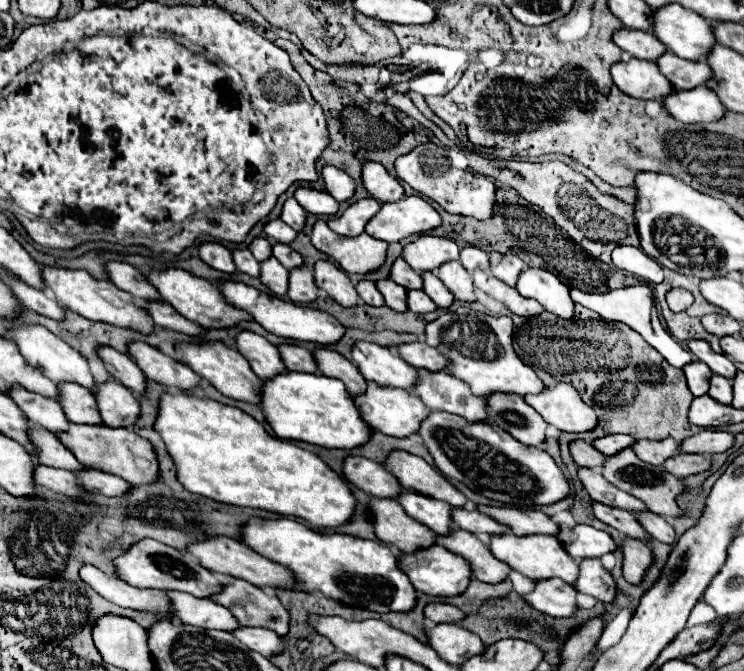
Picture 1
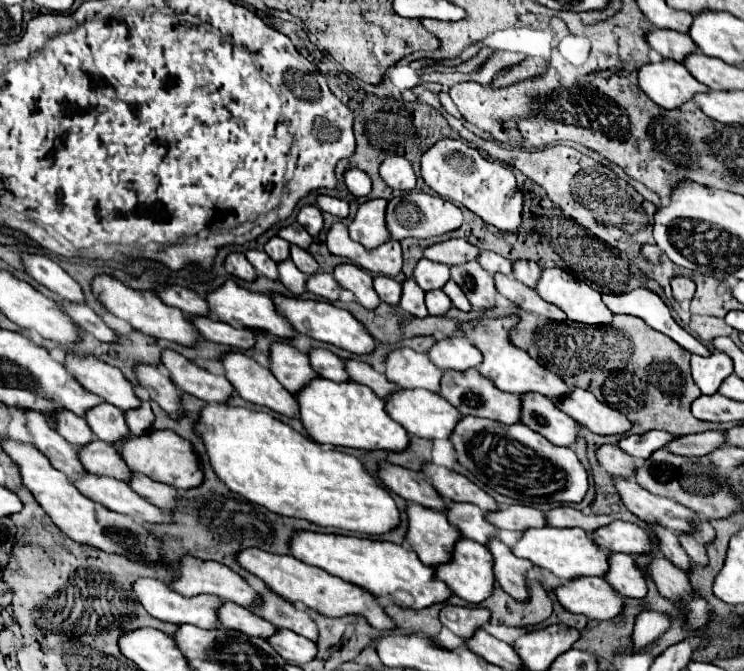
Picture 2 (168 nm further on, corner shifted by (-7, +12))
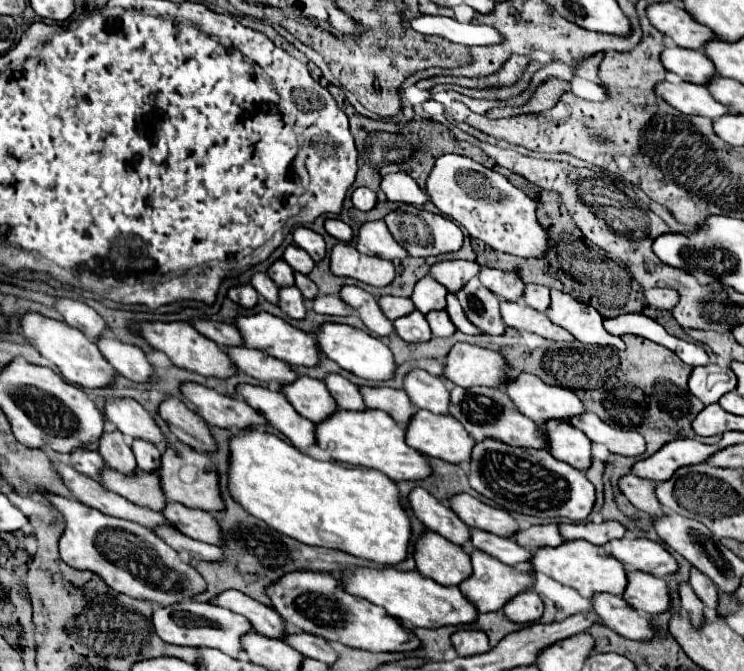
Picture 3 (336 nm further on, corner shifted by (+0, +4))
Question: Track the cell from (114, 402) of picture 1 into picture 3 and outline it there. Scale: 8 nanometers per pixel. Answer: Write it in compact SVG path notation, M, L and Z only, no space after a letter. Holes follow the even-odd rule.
M134 440L132 442L132 452L136 456L136 462L142 470L152 472L160 464L160 450L156 444L148 444L148 440Z

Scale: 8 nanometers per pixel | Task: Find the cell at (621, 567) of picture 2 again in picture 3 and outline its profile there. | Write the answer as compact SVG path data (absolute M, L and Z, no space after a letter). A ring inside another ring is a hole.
M640 570L628 572L628 588L624 590L622 598L632 608L648 614L660 614L670 606L666 582Z

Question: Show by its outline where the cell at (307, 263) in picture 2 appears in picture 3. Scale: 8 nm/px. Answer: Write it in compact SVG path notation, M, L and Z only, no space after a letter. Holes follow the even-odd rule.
M294 272L294 278L296 278L296 286L298 286L298 290L302 292L302 296L304 296L306 300L312 300L312 298L318 294L316 284L314 284L308 276L304 276L304 274L300 274L300 272Z

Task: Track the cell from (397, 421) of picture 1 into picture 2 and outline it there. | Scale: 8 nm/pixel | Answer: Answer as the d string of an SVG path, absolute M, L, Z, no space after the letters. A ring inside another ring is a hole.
M399 390L399 392L393 392L391 398L385 400L385 410L411 436L419 436L419 438L427 438L427 440L449 438L453 434L455 426L459 424L459 420L463 418L463 414L457 408L453 408L453 404L449 404L443 396L427 392L427 390Z

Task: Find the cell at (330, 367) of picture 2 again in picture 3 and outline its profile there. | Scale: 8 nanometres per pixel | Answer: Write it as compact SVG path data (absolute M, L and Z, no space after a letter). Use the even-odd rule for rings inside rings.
M328 374L324 378L324 384L340 408L344 410L364 410L366 408L358 392L358 386L354 386L350 380L342 378L340 374Z

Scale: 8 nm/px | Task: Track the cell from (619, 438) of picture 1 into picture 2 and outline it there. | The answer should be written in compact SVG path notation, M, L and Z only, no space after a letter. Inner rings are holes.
M651 430L645 432L641 436L625 436L619 442L619 448L625 450L627 454L631 454L633 458L641 458L647 460L651 458L651 454L659 448L665 448L669 442L673 442L677 436L669 434L669 432L661 432L661 430Z

